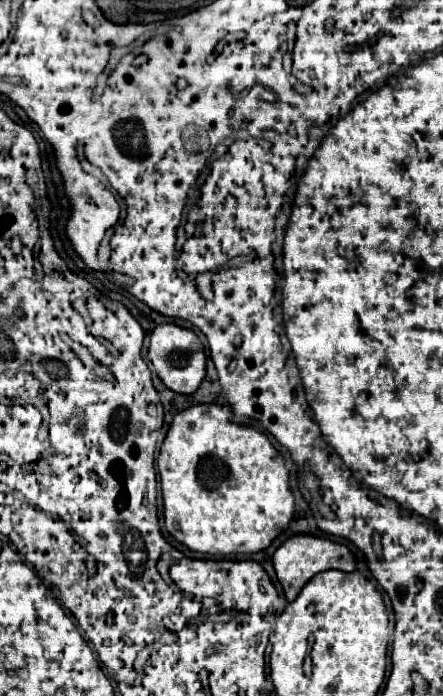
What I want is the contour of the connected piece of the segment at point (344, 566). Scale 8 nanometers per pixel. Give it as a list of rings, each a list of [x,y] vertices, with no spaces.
[[[294,535],[288,541],[284,541],[276,549],[276,553],[272,557],[272,563],[274,563],[276,577],[278,577],[278,581],[284,589],[286,601],[294,601],[298,597],[298,593],[302,591],[302,587],[316,573],[322,573],[322,571],[328,571],[328,569],[338,569],[338,571],[350,573],[356,567],[356,561],[354,561],[354,557],[352,557],[352,553],[346,545],[328,541],[328,539],[320,539],[320,537],[312,537],[312,535]]]

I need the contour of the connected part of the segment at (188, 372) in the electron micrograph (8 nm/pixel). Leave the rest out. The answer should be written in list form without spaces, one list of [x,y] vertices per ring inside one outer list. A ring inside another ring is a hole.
[[[174,323],[158,325],[152,331],[148,359],[150,359],[156,375],[160,377],[160,381],[174,393],[192,395],[200,387],[200,383],[206,375],[206,355],[204,355],[204,347],[202,347],[200,339],[194,335],[192,329],[178,327]]]

